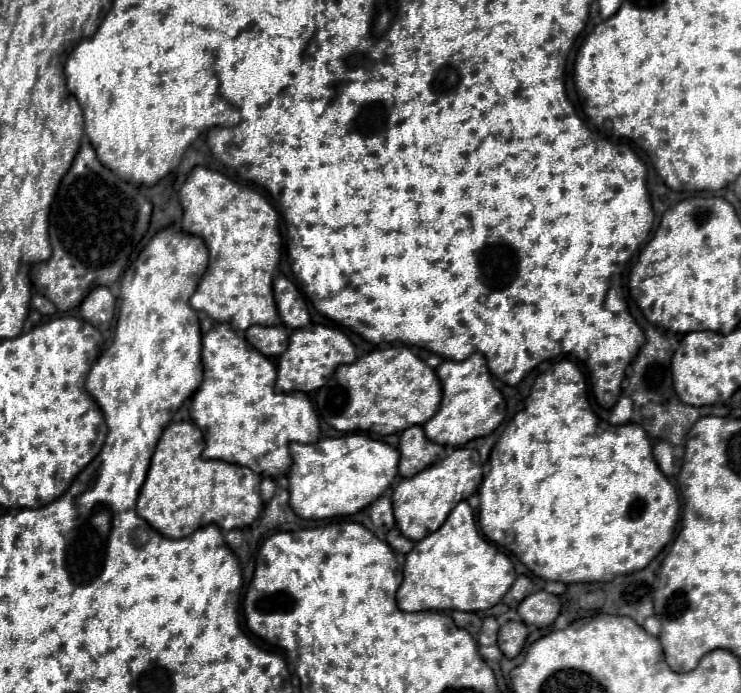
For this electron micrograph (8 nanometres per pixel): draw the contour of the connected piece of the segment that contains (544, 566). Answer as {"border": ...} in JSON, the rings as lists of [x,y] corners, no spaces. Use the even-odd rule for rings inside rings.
{"border":[[[562,359],[554,363],[546,373],[542,373],[536,381],[534,387],[526,399],[526,407],[514,415],[514,419],[508,423],[500,439],[496,441],[492,453],[490,453],[490,473],[484,477],[480,485],[480,529],[486,535],[488,541],[498,543],[508,547],[534,575],[550,581],[562,581],[562,583],[594,583],[594,581],[612,581],[616,575],[624,573],[634,573],[644,569],[662,549],[664,545],[672,539],[676,521],[678,521],[678,493],[674,485],[664,477],[660,471],[658,463],[654,461],[652,455],[652,443],[646,435],[646,431],[636,425],[636,423],[626,423],[626,425],[610,425],[604,423],[594,415],[588,403],[586,395],[586,377],[578,369],[576,363]]]}

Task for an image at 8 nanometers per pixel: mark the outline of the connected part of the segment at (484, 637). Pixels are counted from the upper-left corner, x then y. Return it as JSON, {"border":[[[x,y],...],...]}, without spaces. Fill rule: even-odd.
{"border":[[[486,617],[484,625],[482,625],[482,631],[478,635],[478,643],[480,645],[496,645],[498,629],[500,629],[500,625],[498,625],[496,617]]]}

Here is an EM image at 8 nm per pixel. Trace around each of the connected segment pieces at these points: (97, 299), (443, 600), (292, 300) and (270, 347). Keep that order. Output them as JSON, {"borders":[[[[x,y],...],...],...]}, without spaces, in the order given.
{"borders":[[[[94,287],[80,305],[80,315],[90,321],[94,327],[110,323],[114,317],[114,295],[108,287]]],[[[462,501],[438,531],[418,541],[406,555],[404,581],[396,593],[396,601],[402,611],[484,611],[500,603],[514,579],[512,561],[478,533],[472,507]]],[[[282,275],[274,279],[274,299],[276,299],[280,319],[290,329],[306,327],[310,323],[306,299],[290,279],[286,279]]],[[[252,325],[246,329],[244,337],[252,347],[256,347],[266,357],[278,357],[284,353],[284,347],[288,347],[288,333],[284,327]]]]}

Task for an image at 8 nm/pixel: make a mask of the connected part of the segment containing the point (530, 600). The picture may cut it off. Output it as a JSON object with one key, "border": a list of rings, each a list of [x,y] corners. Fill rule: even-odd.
{"border":[[[536,591],[518,605],[518,615],[526,625],[548,627],[560,613],[560,599],[548,591]]]}

